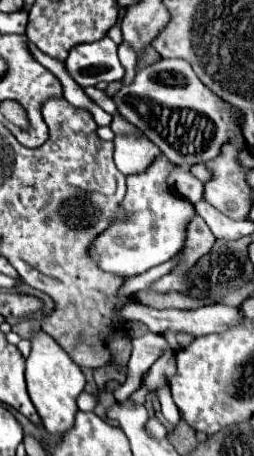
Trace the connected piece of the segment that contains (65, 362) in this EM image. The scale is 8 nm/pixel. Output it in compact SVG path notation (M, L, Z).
M40 332L32 336L32 352L26 360L26 384L32 404L36 406L44 428L50 434L64 434L68 428L72 428L78 406L76 398L84 390L84 374L76 362L64 352L64 348L48 334Z

